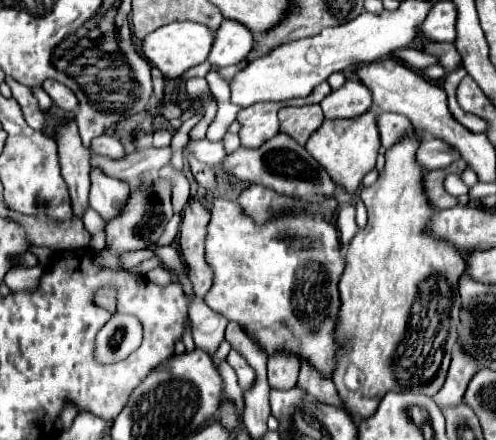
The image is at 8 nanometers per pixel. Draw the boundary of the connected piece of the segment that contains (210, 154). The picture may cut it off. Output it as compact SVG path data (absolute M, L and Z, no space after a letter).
M197 140L197 142L189 142L187 150L191 150L197 156L197 160L201 160L209 166L217 166L225 158L225 150L223 150L221 142Z

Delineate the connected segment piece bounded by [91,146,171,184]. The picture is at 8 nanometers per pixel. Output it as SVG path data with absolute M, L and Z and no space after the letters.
M141 146L135 152L129 152L121 160L113 160L113 158L93 154L91 156L91 168L99 168L107 176L135 184L143 172L157 172L161 166L165 166L169 162L169 158L171 158L171 148Z

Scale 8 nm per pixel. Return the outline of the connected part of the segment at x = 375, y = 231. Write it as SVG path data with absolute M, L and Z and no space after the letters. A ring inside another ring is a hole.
M409 136L397 142L393 148L385 152L385 170L379 174L379 180L361 190L361 200L367 208L369 220L363 230L355 234L355 238L349 244L349 250L345 254L345 270L339 280L339 294L341 294L341 308L337 314L337 326L335 326L335 364L331 380L337 386L339 398L343 400L343 408L351 412L357 420L371 418L371 414L377 410L381 398L387 392L415 392L425 396L435 396L449 370L451 352L455 348L457 340L457 314L461 308L461 296L459 296L459 276L463 270L463 256L461 252L453 250L451 246L445 246L441 240L433 240L423 234L423 228L427 226L429 218L433 216L433 208L429 206L421 178L423 168L415 162L415 150L419 146L419 140ZM353 350L355 366L361 372L361 382L357 390L349 390L343 382L345 366L349 366L349 356Z

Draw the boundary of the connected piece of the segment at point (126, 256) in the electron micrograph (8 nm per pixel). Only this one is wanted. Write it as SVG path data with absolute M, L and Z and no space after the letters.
M145 249L123 253L120 256L121 266L123 266L125 270L129 270L140 264L144 260L144 256Z

